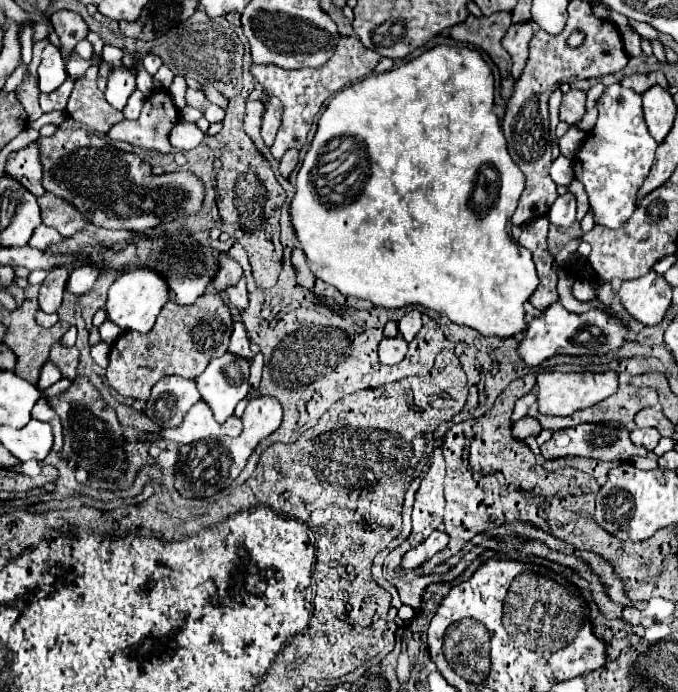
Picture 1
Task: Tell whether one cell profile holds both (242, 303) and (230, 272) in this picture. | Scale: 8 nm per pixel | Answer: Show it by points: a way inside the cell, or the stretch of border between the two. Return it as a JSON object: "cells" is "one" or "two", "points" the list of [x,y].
{"cells":"two","points":[[226,291],[229,290],[231,287],[236,286],[236,284],[239,284],[241,277],[243,277]]}

